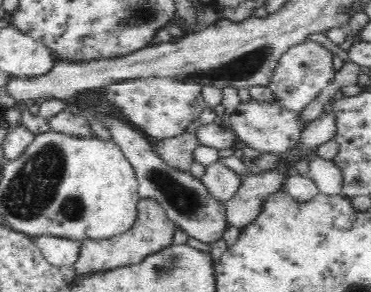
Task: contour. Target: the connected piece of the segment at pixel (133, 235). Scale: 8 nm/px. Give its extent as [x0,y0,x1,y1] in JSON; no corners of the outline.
[73,197,175,271]

